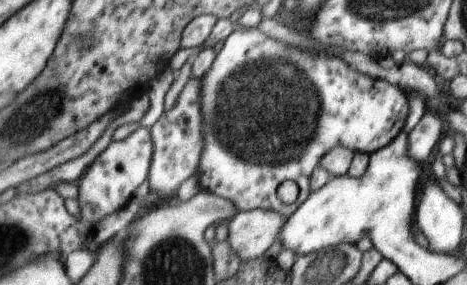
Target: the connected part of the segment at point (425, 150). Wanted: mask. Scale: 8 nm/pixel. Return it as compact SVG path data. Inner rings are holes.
M427 111L408 136L409 156L418 159L419 163L428 163L428 158L442 135L442 121L443 118L437 112Z

